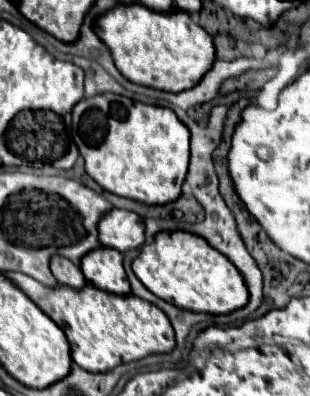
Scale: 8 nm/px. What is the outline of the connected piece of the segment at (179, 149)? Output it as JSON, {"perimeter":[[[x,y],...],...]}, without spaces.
{"perimeter":[[[102,93],[82,99],[74,107],[72,139],[86,161],[86,173],[106,191],[146,205],[166,205],[182,195],[190,159],[190,131],[172,109]]]}

